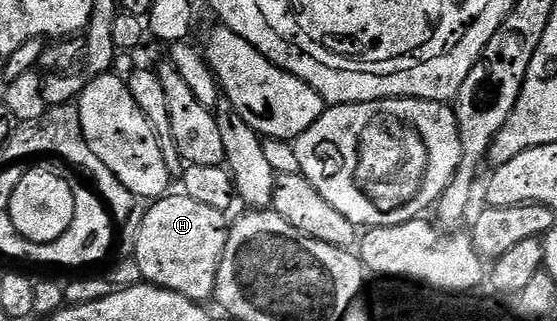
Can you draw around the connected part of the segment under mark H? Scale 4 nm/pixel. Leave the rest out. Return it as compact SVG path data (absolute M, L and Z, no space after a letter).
M169 192L149 206L136 230L134 257L141 279L149 286L178 292L194 303L207 303L216 292L218 264L228 239L230 222L225 211L198 204L182 192Z

